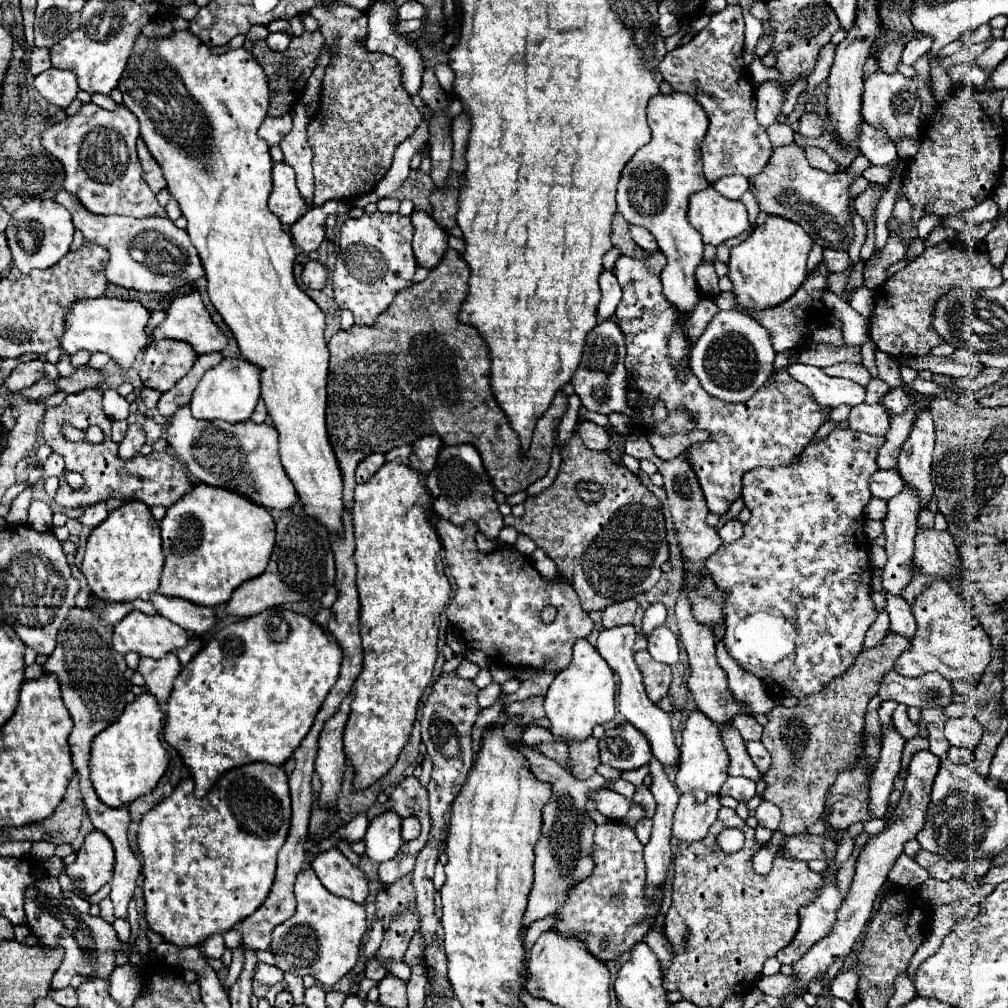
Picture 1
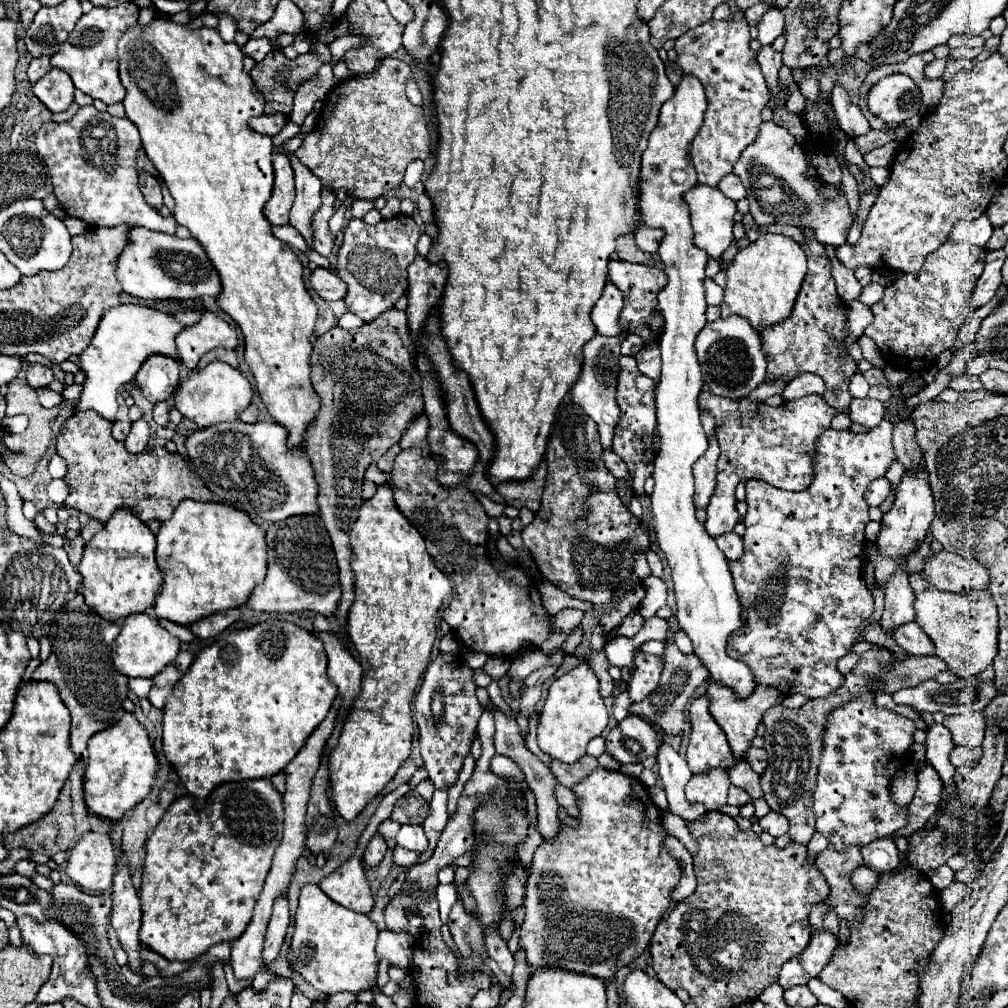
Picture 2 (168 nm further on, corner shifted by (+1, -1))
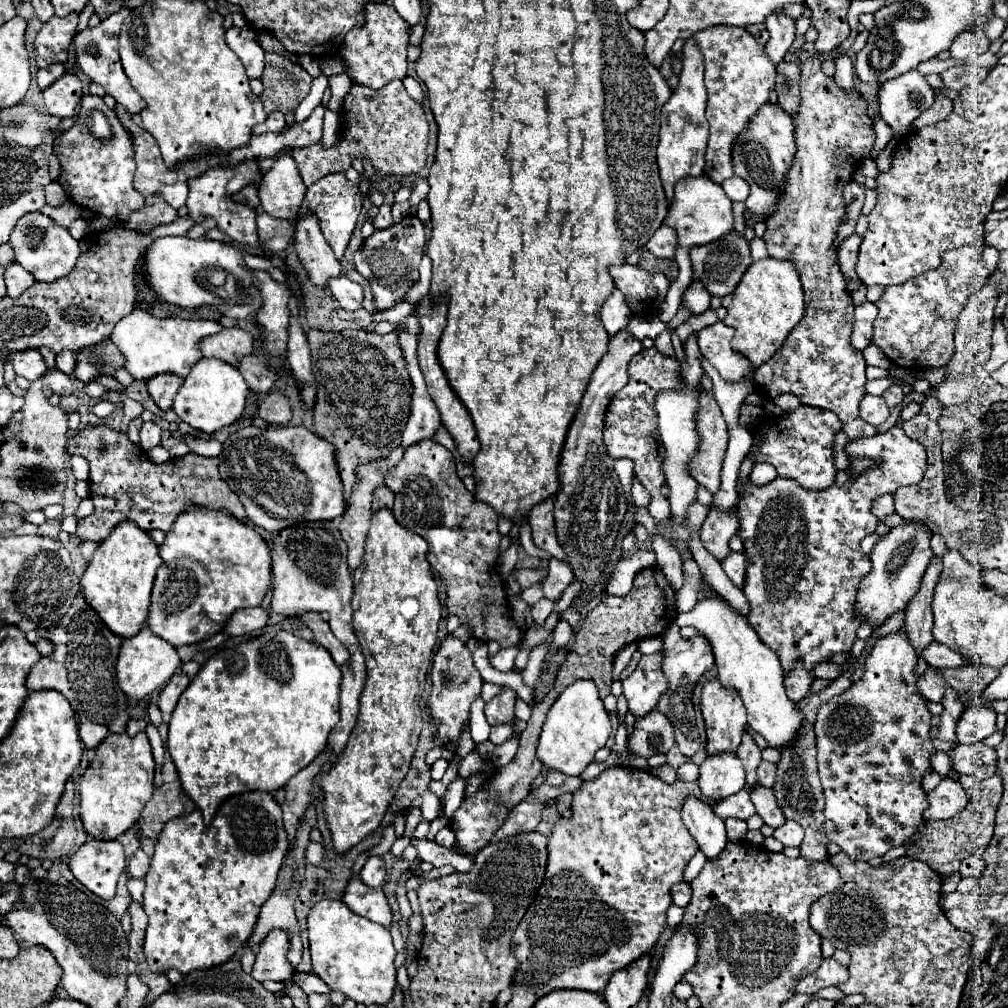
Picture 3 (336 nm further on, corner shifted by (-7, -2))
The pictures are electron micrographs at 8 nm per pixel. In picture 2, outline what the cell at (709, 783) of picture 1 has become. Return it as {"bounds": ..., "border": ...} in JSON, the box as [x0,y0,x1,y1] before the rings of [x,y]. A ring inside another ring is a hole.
{"bounds":[686,695,734,773],"border":[[[702,695],[692,701],[690,705],[690,721],[692,721],[692,735],[688,743],[686,761],[692,773],[704,773],[716,767],[728,769],[734,761],[734,755],[728,747],[726,735],[722,727],[712,719],[708,711],[708,697]]]}

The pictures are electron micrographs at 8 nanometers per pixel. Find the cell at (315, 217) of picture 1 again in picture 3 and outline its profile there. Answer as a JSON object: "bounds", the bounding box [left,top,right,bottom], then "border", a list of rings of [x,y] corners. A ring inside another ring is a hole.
{"bounds":[306,174,362,260],"border":[[[328,174],[324,178],[320,178],[316,184],[312,184],[306,192],[306,204],[310,210],[316,212],[316,216],[320,218],[320,228],[324,238],[328,240],[330,248],[334,250],[336,258],[340,260],[344,256],[344,250],[348,246],[348,240],[356,228],[356,218],[360,214],[362,208],[362,196],[358,192],[358,186],[352,184],[344,174]]]}

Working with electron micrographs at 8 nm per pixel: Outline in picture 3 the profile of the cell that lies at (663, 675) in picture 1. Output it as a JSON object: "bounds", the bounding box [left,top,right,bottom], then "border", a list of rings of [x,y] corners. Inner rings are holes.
{"bounds":[622,652,668,718],"border":[[[660,652],[652,656],[642,656],[636,670],[622,682],[624,696],[628,698],[628,708],[638,718],[652,712],[660,694],[668,688],[660,662],[662,662]]]}

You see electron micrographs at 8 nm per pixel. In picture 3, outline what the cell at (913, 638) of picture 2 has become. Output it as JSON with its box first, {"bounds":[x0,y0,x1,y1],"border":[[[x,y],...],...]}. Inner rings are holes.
{"bounds":[922,640,968,668],"border":[[[934,640],[934,644],[930,644],[928,648],[924,648],[922,658],[924,658],[930,666],[934,666],[934,668],[946,668],[946,666],[956,668],[956,666],[968,664],[968,660],[964,660],[958,652],[946,648],[944,644],[940,644],[940,642],[936,642],[936,640]]]}

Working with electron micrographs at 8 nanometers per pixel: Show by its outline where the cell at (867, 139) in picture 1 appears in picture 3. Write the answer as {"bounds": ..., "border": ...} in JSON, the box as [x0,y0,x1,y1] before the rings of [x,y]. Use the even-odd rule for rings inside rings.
{"bounds":[834,54,854,90],"border":[[[840,54],[836,58],[836,74],[834,74],[836,84],[842,90],[852,90],[854,88],[854,64],[846,54]]]}

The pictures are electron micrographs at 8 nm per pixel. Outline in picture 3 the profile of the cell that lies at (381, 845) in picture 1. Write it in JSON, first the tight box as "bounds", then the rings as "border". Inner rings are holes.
{"bounds":[360,856,386,888],"border":[[[370,856],[360,870],[360,878],[370,888],[382,888],[386,882],[386,864],[382,856]]]}

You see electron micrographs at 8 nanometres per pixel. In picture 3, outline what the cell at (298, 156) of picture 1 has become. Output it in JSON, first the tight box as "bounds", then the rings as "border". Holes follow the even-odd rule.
{"bounds":[294,212,342,288],"border":[[[308,212],[298,218],[294,246],[296,246],[298,258],[302,260],[304,268],[310,274],[312,284],[316,284],[318,288],[326,288],[328,278],[340,276],[342,266],[336,260],[328,242],[324,240],[314,212]]]}

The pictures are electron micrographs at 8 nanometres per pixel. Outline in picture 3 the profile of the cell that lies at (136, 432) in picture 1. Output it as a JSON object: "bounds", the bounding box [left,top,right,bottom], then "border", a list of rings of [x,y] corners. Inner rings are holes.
{"bounds":[140,422,160,450],"border":[[[144,422],[140,430],[140,448],[142,450],[152,450],[160,444],[160,426],[156,422]]]}

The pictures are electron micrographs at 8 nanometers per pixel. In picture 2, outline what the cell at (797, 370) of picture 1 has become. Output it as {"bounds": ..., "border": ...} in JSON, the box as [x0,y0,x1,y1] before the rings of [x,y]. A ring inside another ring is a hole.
{"bounds":[850,373,870,397],"border":[[[856,373],[856,375],[852,377],[852,381],[850,381],[850,395],[852,395],[852,397],[866,397],[866,395],[868,395],[868,389],[870,389],[870,385],[868,385],[868,381],[864,379],[864,375]]]}

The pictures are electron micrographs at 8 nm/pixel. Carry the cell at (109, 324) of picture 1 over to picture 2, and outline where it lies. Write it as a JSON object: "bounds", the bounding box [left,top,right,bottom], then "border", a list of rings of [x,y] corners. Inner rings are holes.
{"bounds":[76,305,184,421],"border":[[[120,305],[104,313],[100,327],[96,329],[96,335],[92,337],[92,343],[88,349],[80,355],[82,369],[87,374],[82,397],[78,399],[76,411],[92,409],[100,413],[104,419],[114,421],[114,415],[118,411],[116,395],[121,384],[134,379],[140,369],[140,365],[152,357],[152,355],[164,355],[180,361],[180,355],[176,351],[176,335],[184,331],[184,325],[174,319],[174,315],[140,307],[140,305]]]}

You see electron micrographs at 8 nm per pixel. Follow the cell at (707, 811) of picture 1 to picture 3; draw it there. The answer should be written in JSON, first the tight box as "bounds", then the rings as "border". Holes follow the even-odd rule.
{"bounds":[698,754,746,800],"border":[[[716,754],[708,756],[700,764],[700,778],[698,788],[704,798],[722,800],[726,796],[736,794],[738,790],[746,788],[744,768],[738,756],[734,754]]]}

